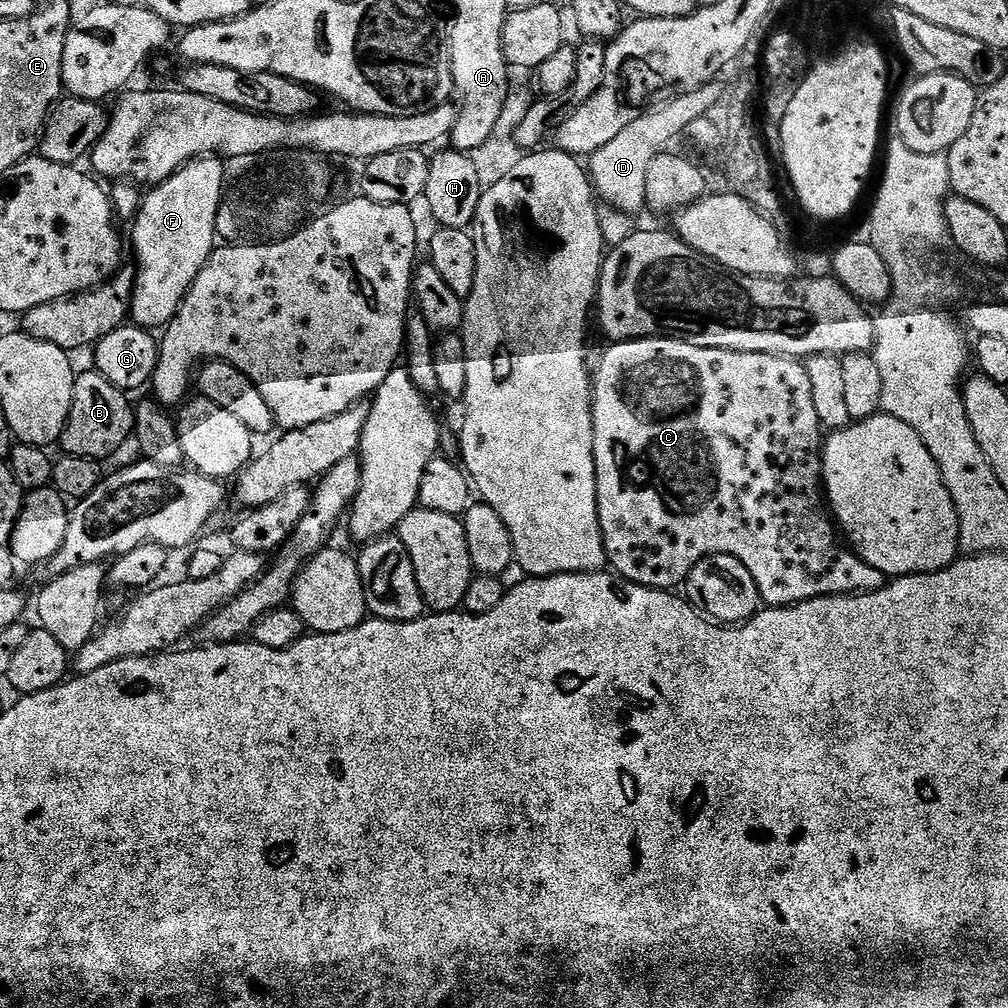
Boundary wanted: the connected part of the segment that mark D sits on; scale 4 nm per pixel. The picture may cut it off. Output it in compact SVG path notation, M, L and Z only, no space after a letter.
M713 82L694 90L690 94L676 96L669 104L661 108L653 108L650 112L643 112L626 130L618 133L618 138L606 142L602 150L598 150L587 161L586 168L590 173L592 187L598 193L599 199L609 208L629 214L645 211L646 173L650 170L650 162L658 158L661 152L669 147L668 144L675 136L683 137L692 122L707 117L720 100L719 83Z

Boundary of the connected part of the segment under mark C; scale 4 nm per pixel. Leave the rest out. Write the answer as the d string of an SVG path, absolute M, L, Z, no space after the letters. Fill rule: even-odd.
M663 338L621 340L609 343L607 346L609 348L605 350L604 357L600 360L600 370L597 373L595 371L594 374L592 413L594 414L594 462L596 463L596 489L598 490L598 518L602 526L608 563L614 569L615 575L647 588L676 590L679 584L681 587L687 581L690 570L694 570L694 566L698 562L702 562L702 558L707 556L733 556L738 558L738 562L742 562L742 566L746 566L746 570L750 570L750 578L754 578L754 582L758 586L760 599L769 608L788 608L792 604L801 604L819 596L851 596L861 592L876 592L879 588L884 587L886 578L883 574L878 570L874 570L874 566L862 562L862 558L856 555L851 547L842 543L841 537L838 535L837 525L834 523L834 517L826 503L826 497L822 491L822 477L824 475L822 429L818 414L814 411L814 397L810 390L810 374L807 367L799 359L790 356L775 356L774 354L758 354L757 352L735 352L734 350L722 350L721 348L699 348L698 346L690 346L681 340L665 340Z

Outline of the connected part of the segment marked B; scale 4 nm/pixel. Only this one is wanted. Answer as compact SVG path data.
M95 370L89 372L80 372L76 378L74 386L74 394L72 395L72 405L70 406L70 414L68 415L68 425L64 427L64 435L60 437L59 447L64 447L63 451L69 456L86 456L90 460L103 461L104 456L108 456L111 452L116 452L124 443L129 443L130 437L134 432L134 408L130 403L129 397L116 388L110 381L101 376Z

